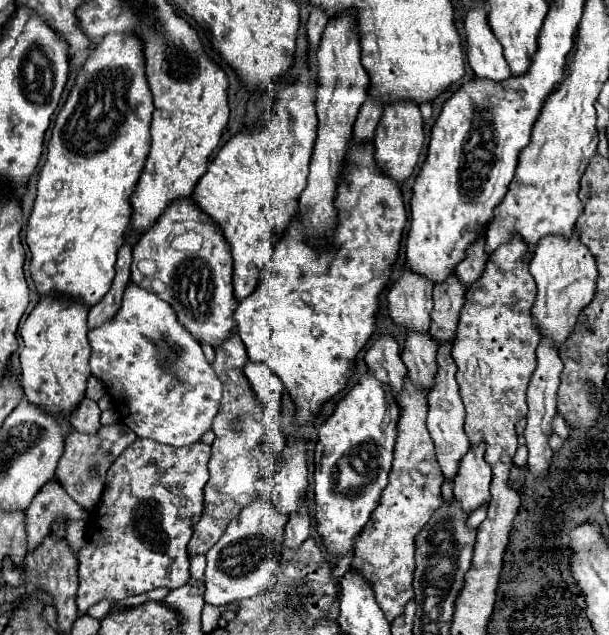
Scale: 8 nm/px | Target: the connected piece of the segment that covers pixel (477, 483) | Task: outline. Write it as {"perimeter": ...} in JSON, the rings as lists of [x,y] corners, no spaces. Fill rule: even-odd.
{"perimeter":[[[479,442],[469,448],[469,452],[461,458],[459,470],[455,474],[453,494],[465,506],[465,510],[473,512],[479,504],[491,498],[491,466],[485,462],[485,442]]]}

